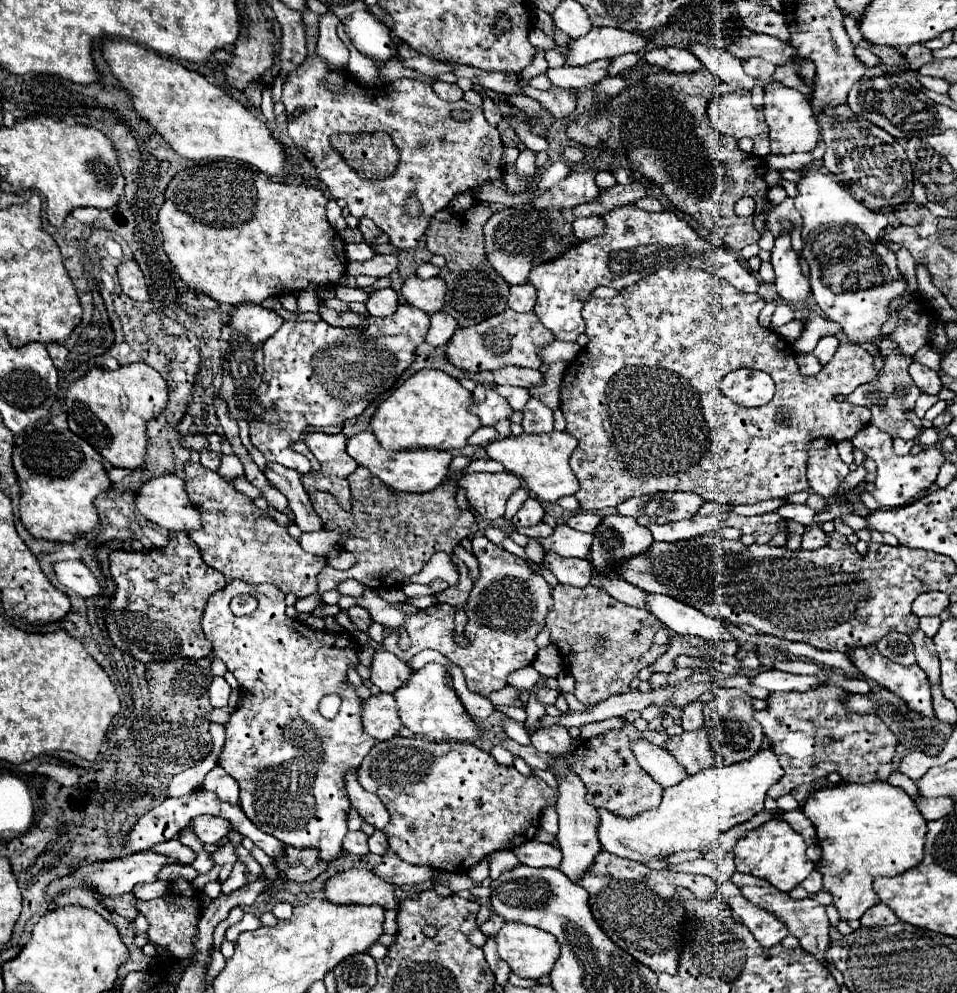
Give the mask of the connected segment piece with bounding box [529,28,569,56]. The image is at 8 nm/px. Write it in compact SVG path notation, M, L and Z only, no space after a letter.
M531 30L531 34L529 34L529 42L535 46L535 48L543 48L543 50L555 50L555 52L559 52L559 54L563 54L563 56L567 56L569 54L569 46L565 44L565 46L559 46L559 44L555 44L555 40L553 38L549 38L543 30Z

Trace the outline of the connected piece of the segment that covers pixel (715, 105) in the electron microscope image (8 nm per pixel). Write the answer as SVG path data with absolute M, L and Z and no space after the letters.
M735 90L717 94L707 104L707 114L719 134L731 136L735 140L743 136L753 138L759 154L769 152L769 128L765 126L761 110L753 108L751 92Z

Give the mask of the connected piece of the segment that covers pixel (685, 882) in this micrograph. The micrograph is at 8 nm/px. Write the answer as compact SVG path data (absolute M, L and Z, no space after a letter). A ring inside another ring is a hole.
M599 852L593 870L577 882L589 892L589 908L599 928L637 962L653 968L655 974L677 974L677 956L685 942L685 908L681 906L675 888L689 888L697 898L705 900L717 892L717 884L709 876L695 876L685 872L649 870L641 862L625 860L609 852ZM599 898L599 906L597 906Z

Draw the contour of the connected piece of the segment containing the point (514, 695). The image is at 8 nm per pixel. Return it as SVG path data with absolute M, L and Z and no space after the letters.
M505 686L493 694L489 694L489 702L493 702L495 706L519 706L525 708L525 704L519 698L519 690L513 686Z

